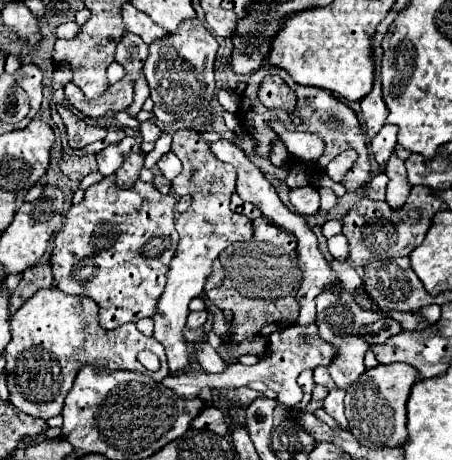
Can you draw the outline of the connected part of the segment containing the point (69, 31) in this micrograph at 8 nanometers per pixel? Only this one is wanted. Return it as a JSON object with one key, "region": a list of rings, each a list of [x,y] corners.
{"region":[[[65,22],[55,28],[57,38],[73,38],[73,36],[77,36],[77,32],[79,32],[79,24],[75,24],[75,22]]]}

